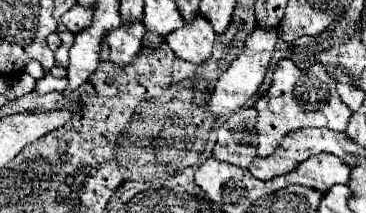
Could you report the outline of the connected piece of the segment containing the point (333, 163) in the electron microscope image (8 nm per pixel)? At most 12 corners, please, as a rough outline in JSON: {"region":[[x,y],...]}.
{"region":[[330,154],[320,160],[326,168],[326,192],[346,184],[350,168]]}

